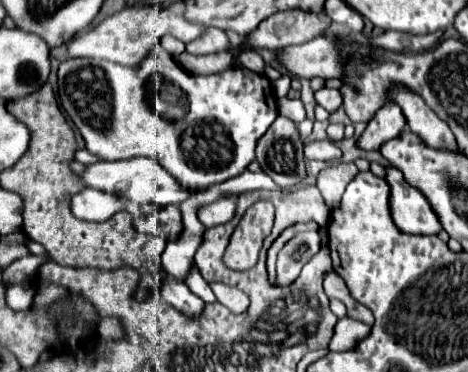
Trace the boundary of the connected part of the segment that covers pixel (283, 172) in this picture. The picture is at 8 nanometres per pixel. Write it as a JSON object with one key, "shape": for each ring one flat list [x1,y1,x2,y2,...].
{"shape":[[278,116,258,140,256,160,280,188,292,188,304,180,304,142,298,136,296,122]]}

